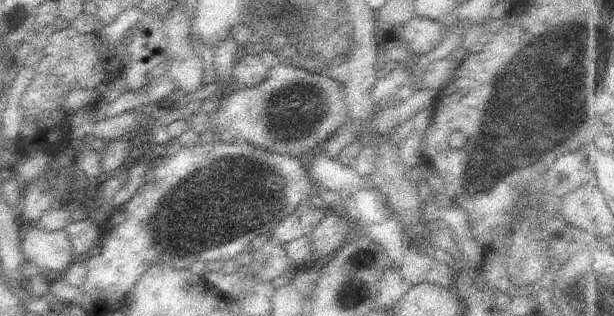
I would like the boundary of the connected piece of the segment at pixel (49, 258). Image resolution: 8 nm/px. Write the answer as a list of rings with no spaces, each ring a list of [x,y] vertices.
[[[37,225],[23,229],[22,251],[30,269],[35,274],[58,271],[64,275],[77,258],[68,232],[42,231]]]

